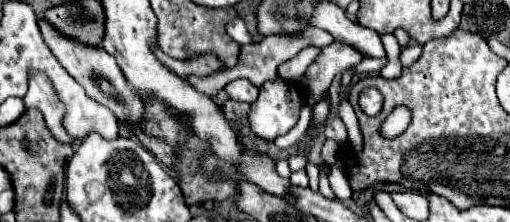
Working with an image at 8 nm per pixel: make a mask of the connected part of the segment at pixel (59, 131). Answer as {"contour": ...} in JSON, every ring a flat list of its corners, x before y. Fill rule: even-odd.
{"contour":[[36,71,30,75,30,87,28,87,28,93,24,95,24,105,26,109,42,111,46,123,50,125,50,131,58,141,68,145,74,143,74,137,70,137,62,127,62,115,64,115,62,101,58,99,50,79,44,73]]}

